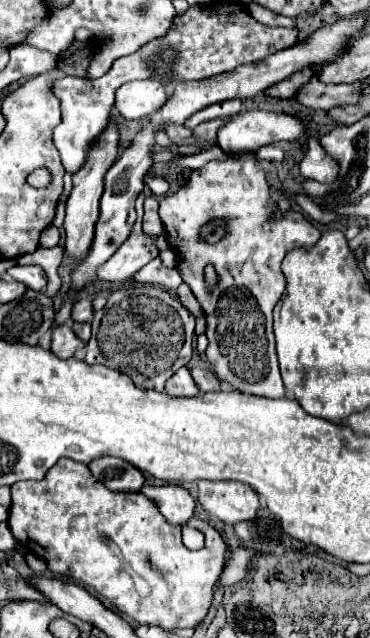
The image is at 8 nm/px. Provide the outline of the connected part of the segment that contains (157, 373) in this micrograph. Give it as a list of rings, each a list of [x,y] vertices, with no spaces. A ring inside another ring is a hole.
[[[128,288],[128,290],[116,290],[110,294],[108,304],[104,308],[104,316],[100,318],[98,326],[94,328],[94,334],[90,342],[86,344],[86,364],[102,364],[106,368],[120,370],[132,378],[132,382],[142,390],[156,390],[162,392],[166,380],[182,366],[186,366],[192,358],[192,340],[194,340],[194,326],[196,318],[190,310],[186,310],[176,296],[164,290],[164,298],[150,296],[142,288]]]

